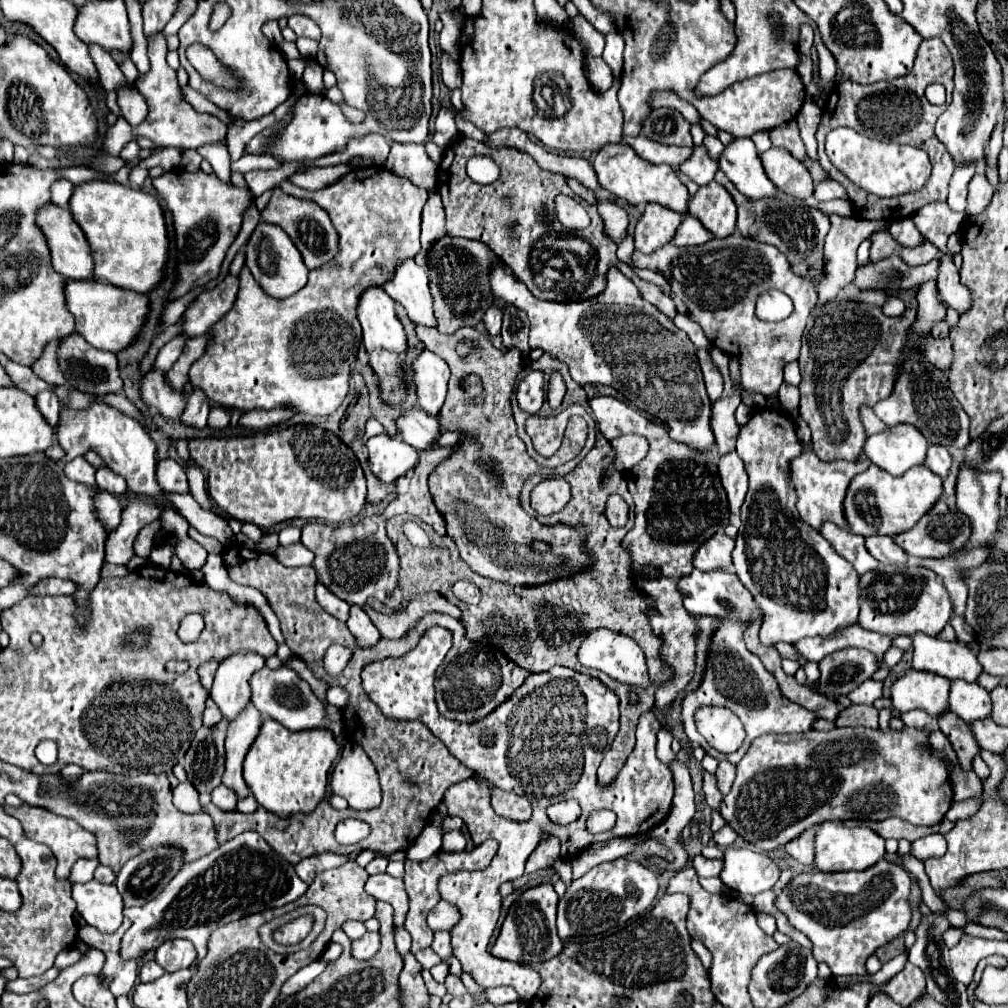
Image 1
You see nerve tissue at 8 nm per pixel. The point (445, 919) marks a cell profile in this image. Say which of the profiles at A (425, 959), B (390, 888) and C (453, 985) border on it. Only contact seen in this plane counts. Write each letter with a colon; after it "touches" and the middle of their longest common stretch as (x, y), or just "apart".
A: apart
B: apart
C: apart

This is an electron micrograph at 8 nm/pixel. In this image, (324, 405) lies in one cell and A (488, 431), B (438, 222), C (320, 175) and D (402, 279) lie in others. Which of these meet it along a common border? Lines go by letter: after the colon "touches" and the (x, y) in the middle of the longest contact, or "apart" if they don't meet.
A: apart
B: touches (421, 223)
C: touches (319, 188)
D: touches (396, 267)

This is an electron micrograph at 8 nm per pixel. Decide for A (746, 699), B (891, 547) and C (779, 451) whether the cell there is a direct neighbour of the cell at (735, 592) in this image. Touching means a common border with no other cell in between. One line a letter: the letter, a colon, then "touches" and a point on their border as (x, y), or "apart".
A: touches (732, 620)
B: apart
C: touches (752, 595)

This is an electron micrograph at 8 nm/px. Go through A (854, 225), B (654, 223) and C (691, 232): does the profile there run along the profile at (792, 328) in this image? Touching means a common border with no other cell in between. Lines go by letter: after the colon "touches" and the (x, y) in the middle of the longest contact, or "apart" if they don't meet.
A: touches (817, 291)
B: touches (654, 251)
C: touches (691, 246)

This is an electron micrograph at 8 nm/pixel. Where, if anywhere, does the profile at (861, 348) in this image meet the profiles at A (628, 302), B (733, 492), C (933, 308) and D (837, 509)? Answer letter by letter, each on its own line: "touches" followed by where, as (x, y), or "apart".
A: apart
B: apart
C: touches (917, 316)
D: touches (831, 460)

